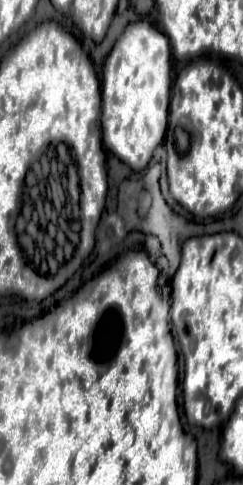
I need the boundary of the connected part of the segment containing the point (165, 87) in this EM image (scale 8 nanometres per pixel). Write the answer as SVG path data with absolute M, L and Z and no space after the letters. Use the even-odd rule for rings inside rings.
M148 19L130 23L104 63L100 117L104 145L132 171L144 171L164 141L172 91L170 67L170 43Z

